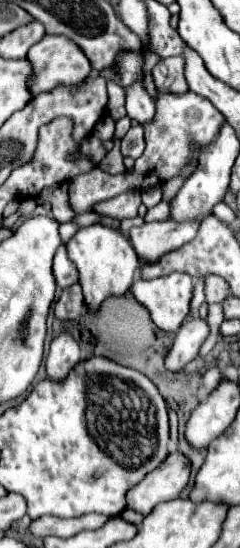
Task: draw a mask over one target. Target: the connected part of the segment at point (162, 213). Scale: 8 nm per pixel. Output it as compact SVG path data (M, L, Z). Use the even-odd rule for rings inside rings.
M158 203L156 207L152 207L152 209L148 209L148 213L146 213L144 217L145 223L150 223L152 221L165 221L170 216L170 207L169 203Z

